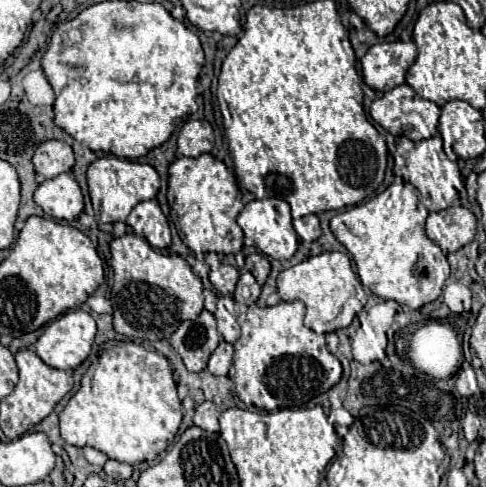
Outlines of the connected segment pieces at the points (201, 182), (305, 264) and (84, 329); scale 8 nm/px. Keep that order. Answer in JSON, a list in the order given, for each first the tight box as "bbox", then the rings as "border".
[{"bbox":[169,154,243,254],"border":[[[211,154],[197,158],[179,158],[169,166],[169,206],[177,214],[177,226],[182,240],[195,254],[217,252],[237,254],[243,248],[243,230],[237,224],[237,216],[243,210],[241,192],[235,174]]]},{"bbox":[277,252,367,334],"border":[[[323,252],[283,270],[277,278],[277,292],[285,302],[301,300],[305,304],[307,314],[304,324],[317,334],[329,334],[339,328],[347,328],[367,302],[361,280],[353,272],[351,258],[343,252]]]},{"bbox":[35,310,97,370],"border":[[[69,310],[43,328],[43,334],[35,344],[35,352],[51,368],[75,370],[89,356],[93,340],[95,340],[95,332],[97,332],[97,324],[91,314],[83,310]]]}]

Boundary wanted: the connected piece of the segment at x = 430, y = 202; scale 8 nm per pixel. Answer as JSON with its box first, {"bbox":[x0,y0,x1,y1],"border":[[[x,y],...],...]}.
{"bbox":[393,136,463,213],"border":[[[401,136],[393,159],[395,175],[400,177],[401,174],[405,182],[411,182],[421,192],[425,208],[430,213],[449,208],[455,202],[455,198],[459,198],[459,190],[463,188],[462,174],[457,163],[445,156],[441,146],[441,136],[433,136],[421,142],[411,142]]]}

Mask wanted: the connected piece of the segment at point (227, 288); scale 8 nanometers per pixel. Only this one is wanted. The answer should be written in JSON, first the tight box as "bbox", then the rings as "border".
{"bbox":[209,264,239,296],"border":[[[221,264],[217,270],[209,272],[209,282],[223,296],[231,296],[233,294],[237,280],[239,280],[239,272],[229,264]]]}

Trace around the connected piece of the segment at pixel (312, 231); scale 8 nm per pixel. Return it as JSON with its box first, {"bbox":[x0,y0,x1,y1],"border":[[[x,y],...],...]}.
{"bbox":[293,214,321,244],"border":[[[315,214],[299,218],[299,220],[293,220],[293,226],[295,226],[301,242],[305,242],[305,244],[309,244],[309,242],[313,242],[313,240],[317,240],[321,236],[319,218]]]}

